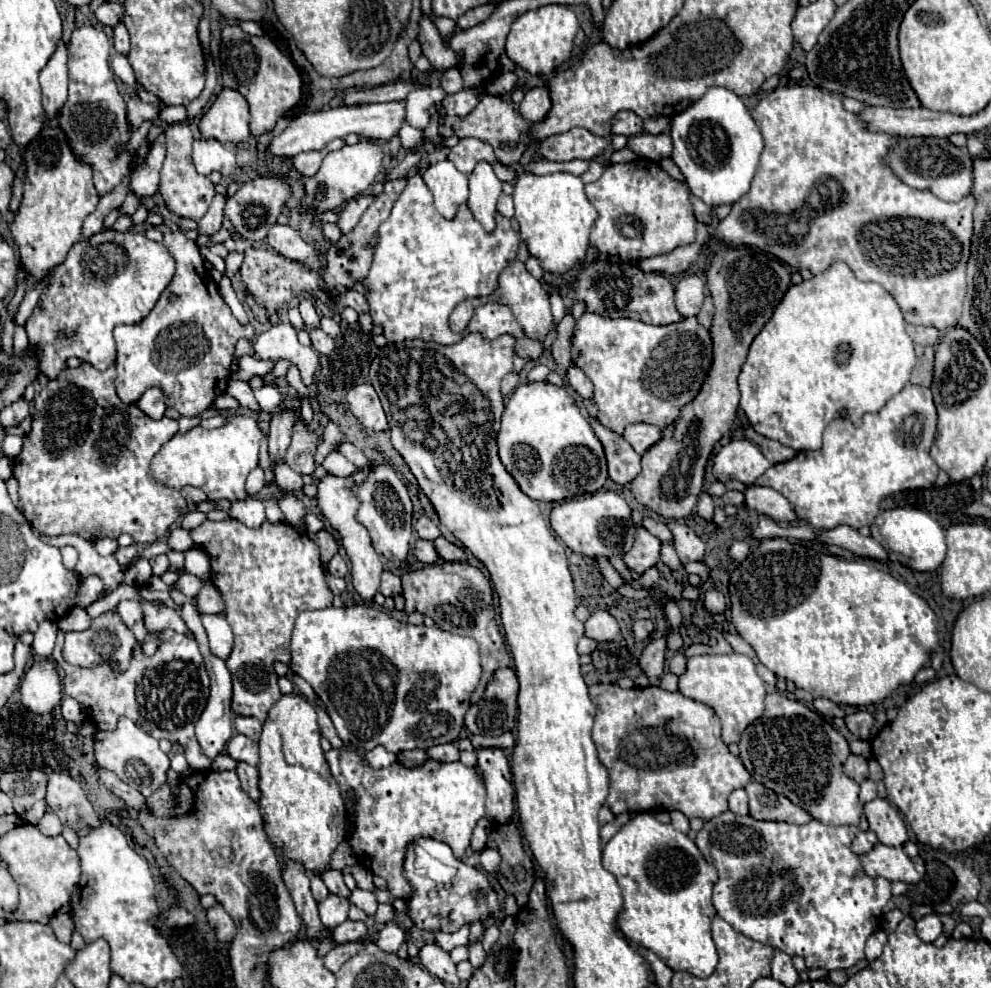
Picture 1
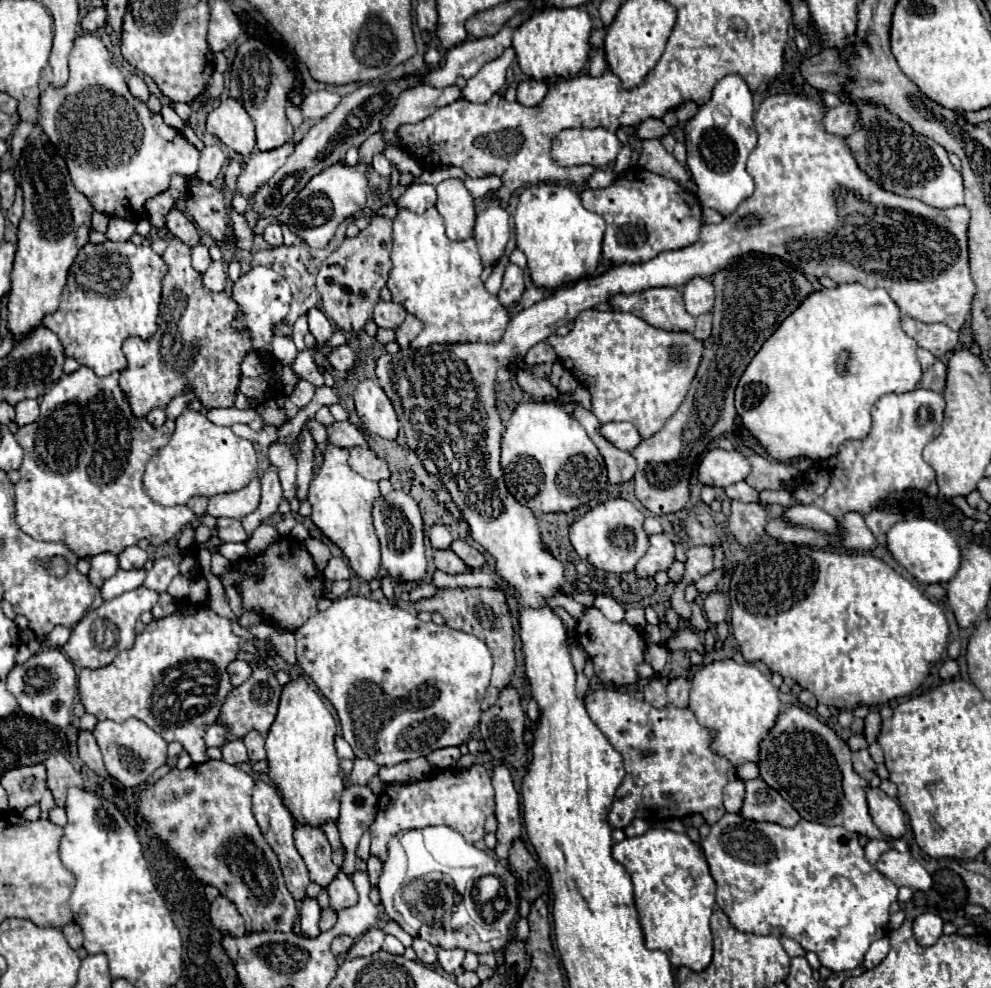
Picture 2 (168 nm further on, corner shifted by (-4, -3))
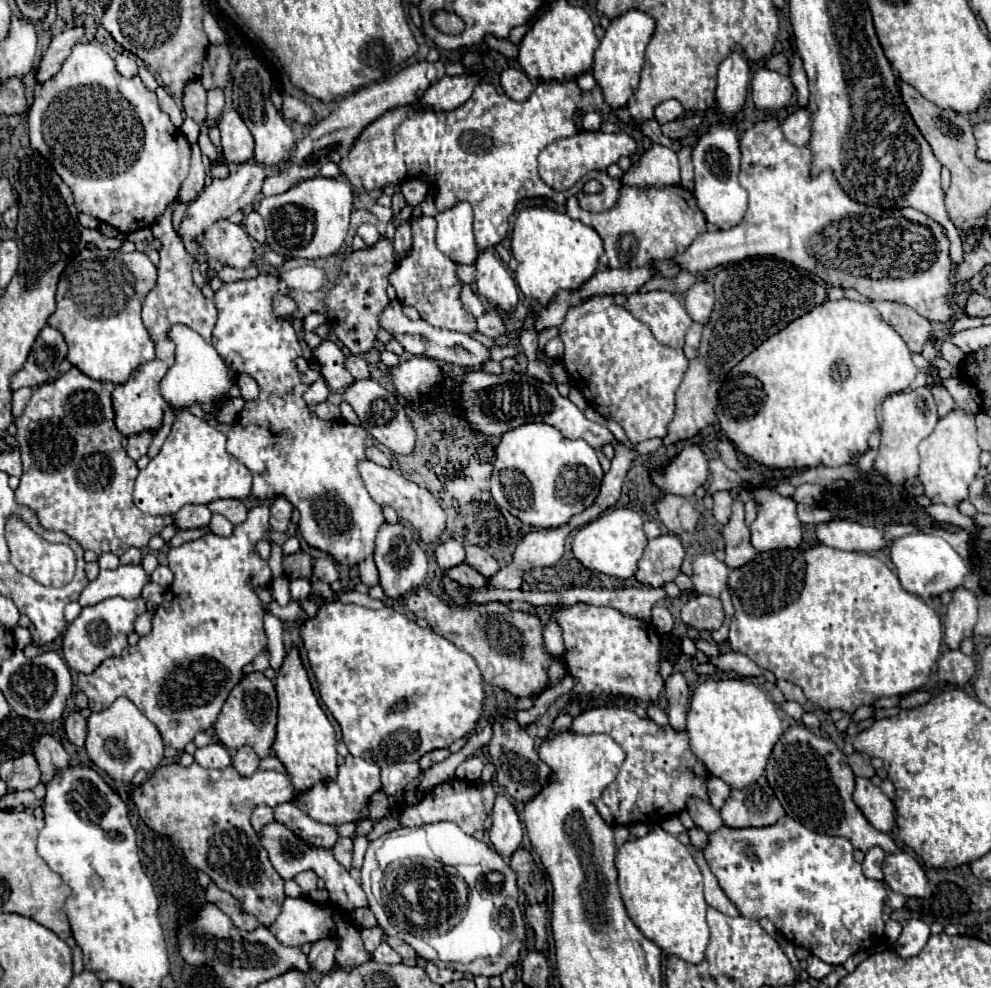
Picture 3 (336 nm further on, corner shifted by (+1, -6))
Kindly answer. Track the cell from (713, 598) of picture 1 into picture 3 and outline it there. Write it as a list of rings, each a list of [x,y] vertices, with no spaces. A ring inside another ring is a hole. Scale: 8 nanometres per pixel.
[[[691,595],[681,609],[681,619],[699,631],[715,631],[725,621],[721,599],[709,595]]]

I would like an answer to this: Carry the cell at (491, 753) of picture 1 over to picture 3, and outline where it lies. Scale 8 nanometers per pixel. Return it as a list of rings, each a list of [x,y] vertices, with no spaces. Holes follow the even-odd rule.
[[[497,795],[495,807],[493,807],[493,825],[489,831],[489,839],[499,851],[503,859],[509,859],[513,851],[521,845],[523,839],[523,825],[515,813],[515,807],[505,795]]]

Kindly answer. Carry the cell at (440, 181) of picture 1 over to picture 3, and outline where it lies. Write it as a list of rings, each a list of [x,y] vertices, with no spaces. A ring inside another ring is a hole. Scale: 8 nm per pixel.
[[[469,203],[437,213],[437,247],[457,263],[475,263],[477,243],[473,237],[473,211]]]

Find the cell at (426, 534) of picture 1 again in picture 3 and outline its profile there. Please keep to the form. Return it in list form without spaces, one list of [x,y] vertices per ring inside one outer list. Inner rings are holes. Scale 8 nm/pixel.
[[[455,539],[439,541],[435,545],[435,559],[437,559],[437,563],[439,563],[441,569],[449,569],[449,567],[459,565],[459,563],[465,561],[465,549]]]

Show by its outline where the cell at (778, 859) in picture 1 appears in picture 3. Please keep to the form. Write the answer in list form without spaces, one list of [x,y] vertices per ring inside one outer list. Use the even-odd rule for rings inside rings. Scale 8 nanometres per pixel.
[[[791,817],[779,819],[769,827],[719,827],[709,833],[705,843],[705,859],[719,881],[719,887],[729,901],[747,919],[769,919],[791,943],[807,949],[829,965],[843,965],[861,951],[875,947],[875,941],[883,939],[883,905],[887,899],[887,885],[863,875],[861,863],[853,859],[853,845],[845,837],[819,835],[809,831]]]

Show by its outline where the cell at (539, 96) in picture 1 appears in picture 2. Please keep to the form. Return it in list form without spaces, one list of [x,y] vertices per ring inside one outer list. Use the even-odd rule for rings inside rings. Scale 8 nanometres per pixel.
[[[524,80],[518,84],[518,102],[524,106],[536,106],[542,102],[544,94],[546,94],[546,84],[538,82],[538,80]]]

